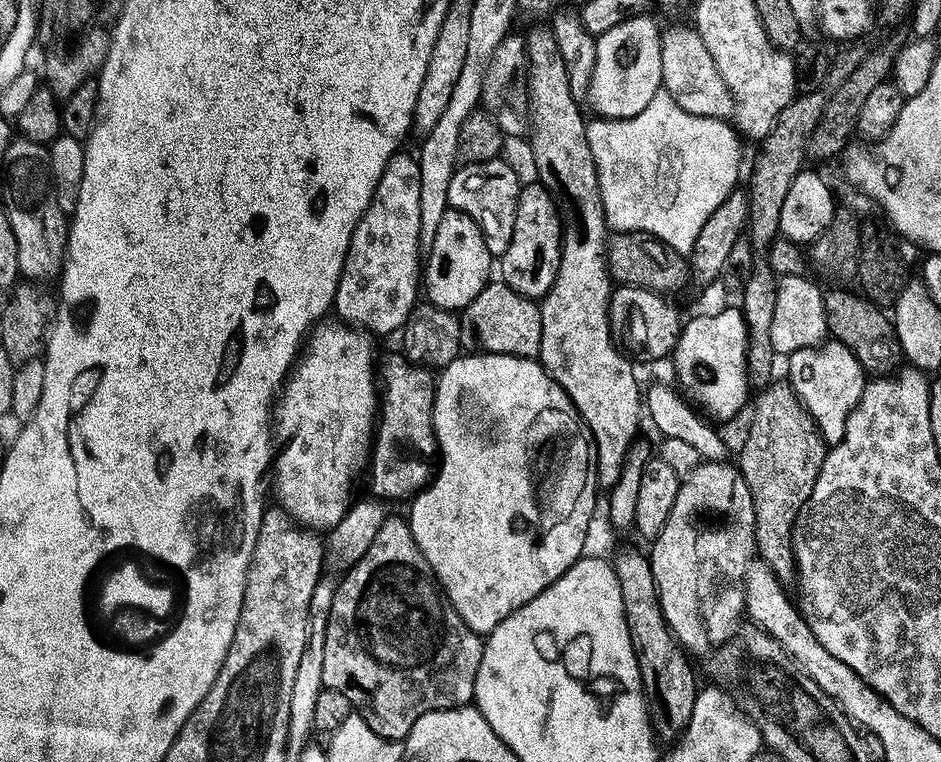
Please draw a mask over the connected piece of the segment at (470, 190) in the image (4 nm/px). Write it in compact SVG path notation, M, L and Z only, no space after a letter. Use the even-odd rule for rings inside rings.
M501 154L480 164L461 167L449 186L451 203L457 204L466 214L470 214L482 226L482 234L493 254L501 254L510 242L514 230L515 208L518 206L522 187L520 172L507 154Z

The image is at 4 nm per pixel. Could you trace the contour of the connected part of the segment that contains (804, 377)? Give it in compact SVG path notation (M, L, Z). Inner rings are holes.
M831 334L812 346L795 349L794 356L794 372L807 403L817 421L823 422L825 433L832 438L838 436L844 429L845 421L849 419L848 407L853 407L853 397L860 389L861 357L846 342L837 340Z

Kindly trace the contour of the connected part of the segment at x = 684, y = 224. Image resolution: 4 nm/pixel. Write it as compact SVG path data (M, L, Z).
M658 88L652 94L649 104L643 108L643 121L648 124L648 133L642 136L629 136L627 129L620 123L612 124L607 121L599 121L596 118L589 119L586 126L590 143L590 150L594 153L595 166L597 166L598 188L601 191L602 206L605 214L606 227L609 231L619 234L622 232L650 232L658 237L665 247L683 255L689 255L702 226L715 208L729 196L739 182L740 174L740 138L735 129L721 118L703 117L702 115L690 114L678 106L676 96L671 89Z

